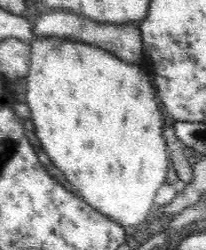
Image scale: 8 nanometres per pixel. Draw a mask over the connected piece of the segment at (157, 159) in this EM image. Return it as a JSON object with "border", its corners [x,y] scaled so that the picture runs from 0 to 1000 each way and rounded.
{"border":[[[257,144],[257,152],[170,152],[170,168],[150,172],[150,248],[126,320],[126,412],[150,444],[141,508],[155,512],[170,544],[199,568],[199,592],[238,624],[238,640],[267,660],[267,672],[354,740],[364,776],[393,800],[413,804],[422,820],[461,832],[461,844],[481,844],[490,860],[510,860],[519,876],[549,880],[549,888],[578,896],[597,916],[704,888],[723,844],[733,844],[748,820],[752,776],[762,776],[772,748],[811,720],[811,688],[820,688],[820,668],[830,664],[830,648],[816,640],[816,608],[806,604],[806,560],[791,552],[801,504],[791,448],[752,404],[762,384],[714,292],[675,268],[675,256],[597,248],[549,212],[500,200],[476,184],[442,184],[379,160]]]}

